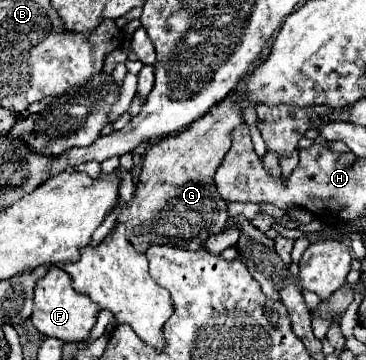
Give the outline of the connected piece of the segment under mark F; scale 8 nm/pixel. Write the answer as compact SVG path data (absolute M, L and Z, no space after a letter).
M59 267L49 269L47 275L35 287L35 303L33 303L31 321L47 337L55 337L65 343L85 341L93 325L97 323L97 313L99 313L99 305L95 305L95 301L91 301L85 293L75 291L71 285L71 277Z

